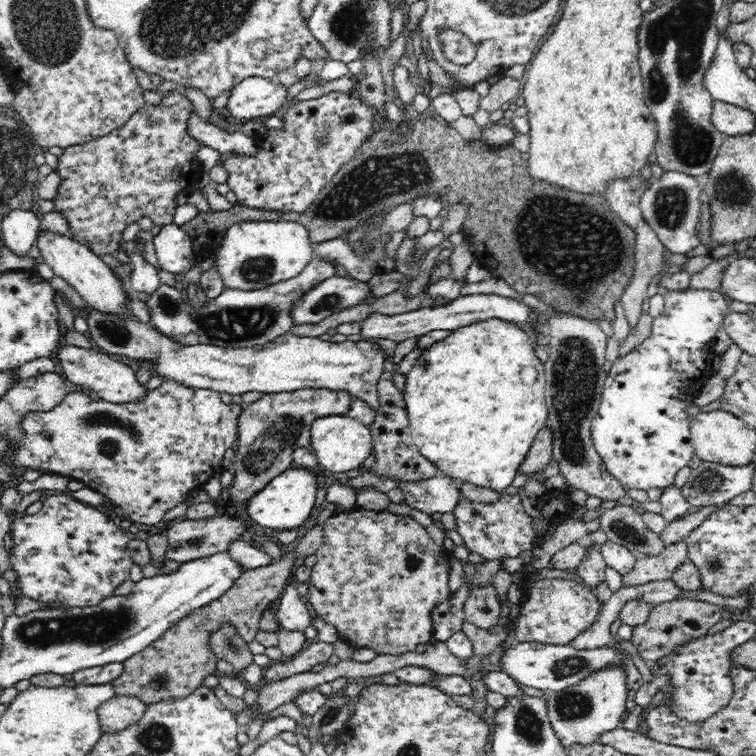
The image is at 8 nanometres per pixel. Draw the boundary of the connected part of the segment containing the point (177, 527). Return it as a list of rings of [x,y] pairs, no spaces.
[[[212,516],[201,520],[179,519],[171,522],[166,530],[168,546],[164,552],[165,560],[172,559],[179,563],[212,556],[217,552],[226,552],[234,540],[240,540],[240,536],[246,531],[242,520],[226,516]]]

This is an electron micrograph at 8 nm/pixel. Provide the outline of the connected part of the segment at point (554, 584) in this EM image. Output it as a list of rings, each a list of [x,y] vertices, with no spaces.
[[[574,579],[527,580],[525,596],[520,602],[520,614],[514,628],[515,638],[519,642],[568,645],[597,619],[601,605],[592,593],[592,590]]]

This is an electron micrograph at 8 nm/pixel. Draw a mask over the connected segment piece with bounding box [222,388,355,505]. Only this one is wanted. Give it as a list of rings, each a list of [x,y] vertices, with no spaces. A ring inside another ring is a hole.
[[[304,388],[293,392],[269,393],[252,404],[243,405],[244,410],[238,416],[237,443],[232,459],[231,484],[225,488],[222,500],[230,505],[246,504],[246,501],[261,491],[275,476],[282,474],[288,468],[294,467],[292,455],[294,450],[308,447],[311,444],[311,424],[317,419],[328,416],[347,415],[355,398],[346,391],[330,391],[324,388]]]

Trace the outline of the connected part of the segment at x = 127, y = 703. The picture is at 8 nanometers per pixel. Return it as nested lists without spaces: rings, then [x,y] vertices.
[[[116,695],[96,708],[102,733],[120,732],[137,722],[145,713],[147,704],[134,696]]]

